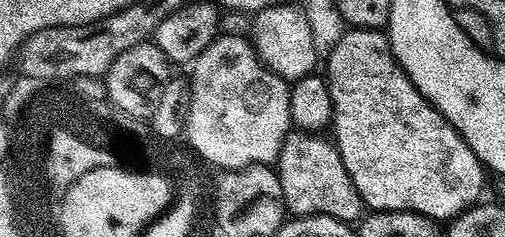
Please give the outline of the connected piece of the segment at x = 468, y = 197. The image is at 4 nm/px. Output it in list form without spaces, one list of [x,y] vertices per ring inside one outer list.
[[[350,28],[339,37],[337,42],[329,47],[329,50],[330,55],[326,58],[324,77],[330,89],[332,108],[334,109],[332,119],[332,131],[334,130],[334,134],[332,133],[332,138],[337,145],[340,156],[344,160],[344,168],[348,168],[348,176],[352,176],[352,184],[356,184],[363,203],[371,211],[411,210],[413,213],[420,213],[424,217],[433,220],[441,220],[440,218],[453,220],[463,211],[475,205],[483,197],[481,194],[484,167],[481,160],[474,155],[472,148],[468,148],[468,144],[462,139],[462,135],[459,134],[458,129],[414,87],[412,80],[403,72],[402,65],[398,63],[393,50],[391,50],[389,37],[382,30],[359,30],[357,28]]]

